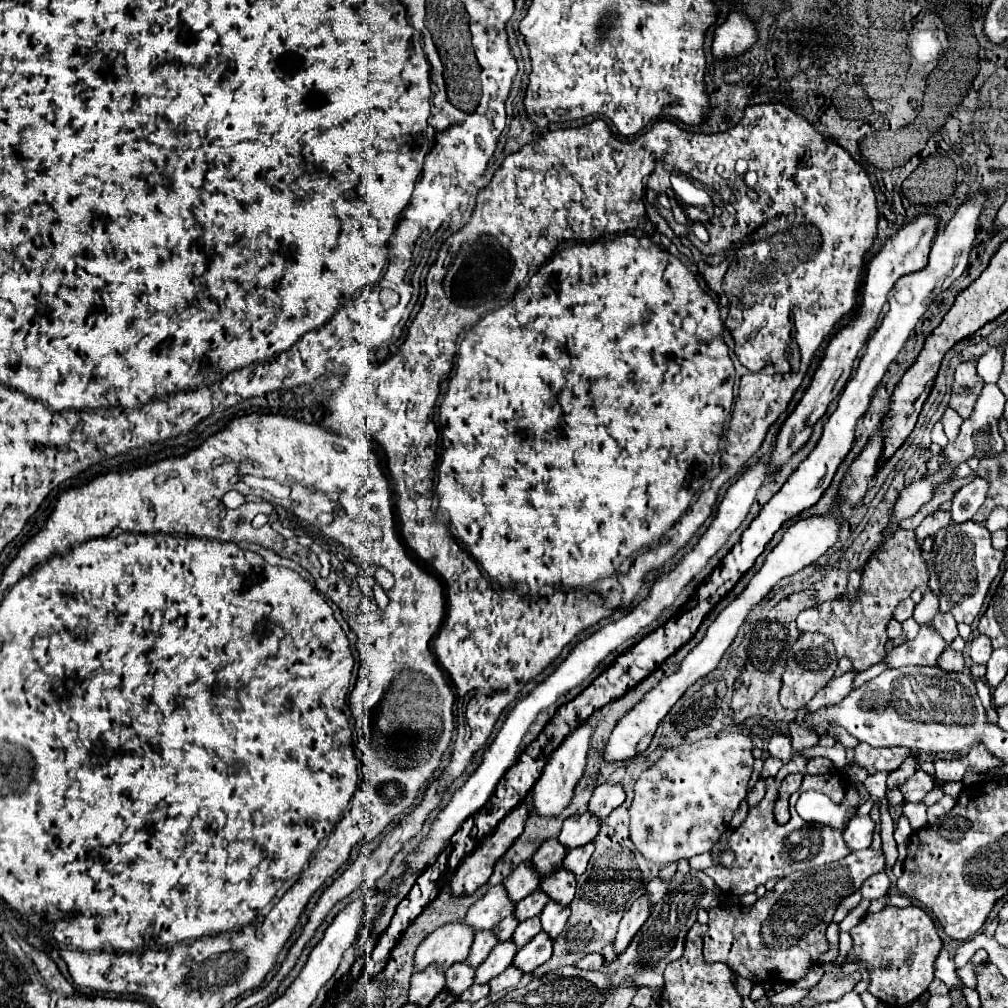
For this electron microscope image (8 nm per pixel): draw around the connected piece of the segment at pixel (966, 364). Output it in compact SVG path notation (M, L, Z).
M977 359L961 361L953 375L953 389L951 389L951 401L949 407L955 409L963 419L967 419L973 413L975 401L985 385L985 381L977 373Z

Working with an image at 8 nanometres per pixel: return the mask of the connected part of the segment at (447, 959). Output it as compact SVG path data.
M463 919L449 925L441 925L423 939L415 953L415 971L421 971L435 963L441 971L447 971L453 963L465 961L473 943L475 929Z

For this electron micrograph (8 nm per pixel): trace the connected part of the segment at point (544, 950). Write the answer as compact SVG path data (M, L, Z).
M539 931L525 947L519 949L513 963L515 963L515 967L523 969L523 973L531 973L539 965L543 965L551 957L551 953L553 953L551 937L547 937L547 933L543 933L543 931Z

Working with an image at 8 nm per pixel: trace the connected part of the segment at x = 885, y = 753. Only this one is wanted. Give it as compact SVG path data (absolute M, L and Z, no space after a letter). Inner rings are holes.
M859 743L855 747L855 761L865 767L871 775L877 772L895 771L903 759L909 755L909 749L905 747L883 747L883 749L875 749L867 743Z

